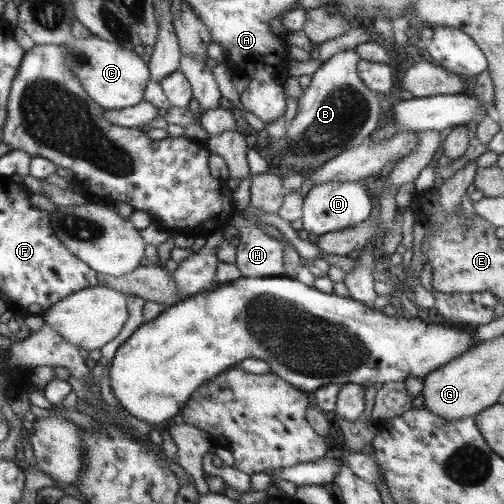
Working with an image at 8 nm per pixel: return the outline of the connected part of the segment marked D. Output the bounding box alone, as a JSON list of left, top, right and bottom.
[300,181,371,236]

